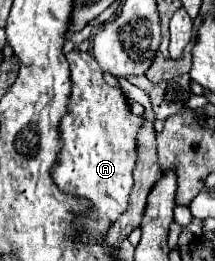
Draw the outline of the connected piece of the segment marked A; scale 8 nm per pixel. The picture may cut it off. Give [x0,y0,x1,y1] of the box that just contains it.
[51,50,143,242]

